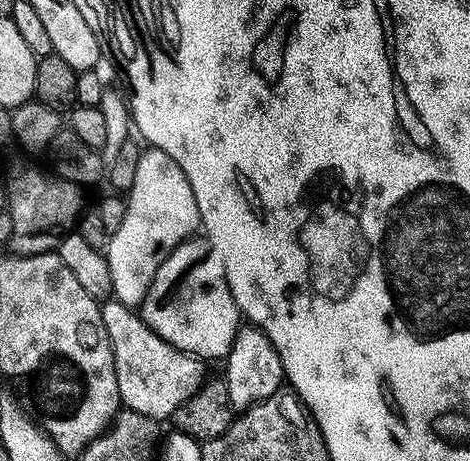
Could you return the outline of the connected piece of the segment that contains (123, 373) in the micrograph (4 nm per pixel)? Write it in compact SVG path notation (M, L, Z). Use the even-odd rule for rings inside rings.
M106 301L101 304L101 309L104 329L112 345L121 406L150 419L169 420L177 407L184 405L192 393L202 388L208 375L207 364L198 356L189 355L164 341L142 320L141 314L122 303Z

